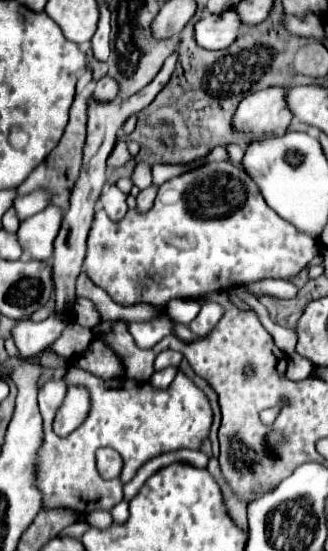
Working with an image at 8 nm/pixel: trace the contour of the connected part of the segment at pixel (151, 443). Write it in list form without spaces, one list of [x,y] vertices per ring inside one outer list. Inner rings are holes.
[[[69,368],[67,376],[61,380],[49,380],[41,390],[39,390],[39,412],[43,416],[43,430],[45,430],[45,440],[43,446],[39,450],[39,474],[37,474],[37,486],[43,492],[43,508],[51,510],[51,508],[71,508],[77,510],[77,513],[88,514],[93,510],[111,510],[117,502],[123,500],[123,484],[127,484],[135,472],[155,454],[161,452],[173,452],[173,450],[181,450],[181,448],[191,448],[191,450],[199,450],[201,442],[209,436],[209,428],[211,428],[211,406],[209,400],[205,398],[205,394],[183,374],[179,372],[173,380],[173,384],[165,390],[153,388],[147,382],[135,382],[135,380],[127,380],[127,378],[115,378],[113,382],[105,382],[97,376],[93,376],[87,370],[81,368]],[[67,382],[71,384],[79,384],[91,390],[91,412],[89,418],[83,422],[83,426],[79,426],[73,434],[69,434],[67,438],[59,438],[51,424],[55,418],[57,408],[61,406],[63,398],[65,398],[65,390],[67,390]],[[101,446],[109,446],[113,450],[119,450],[119,454],[125,460],[123,466],[123,484],[119,480],[103,480],[99,476],[96,467],[96,452]]]

